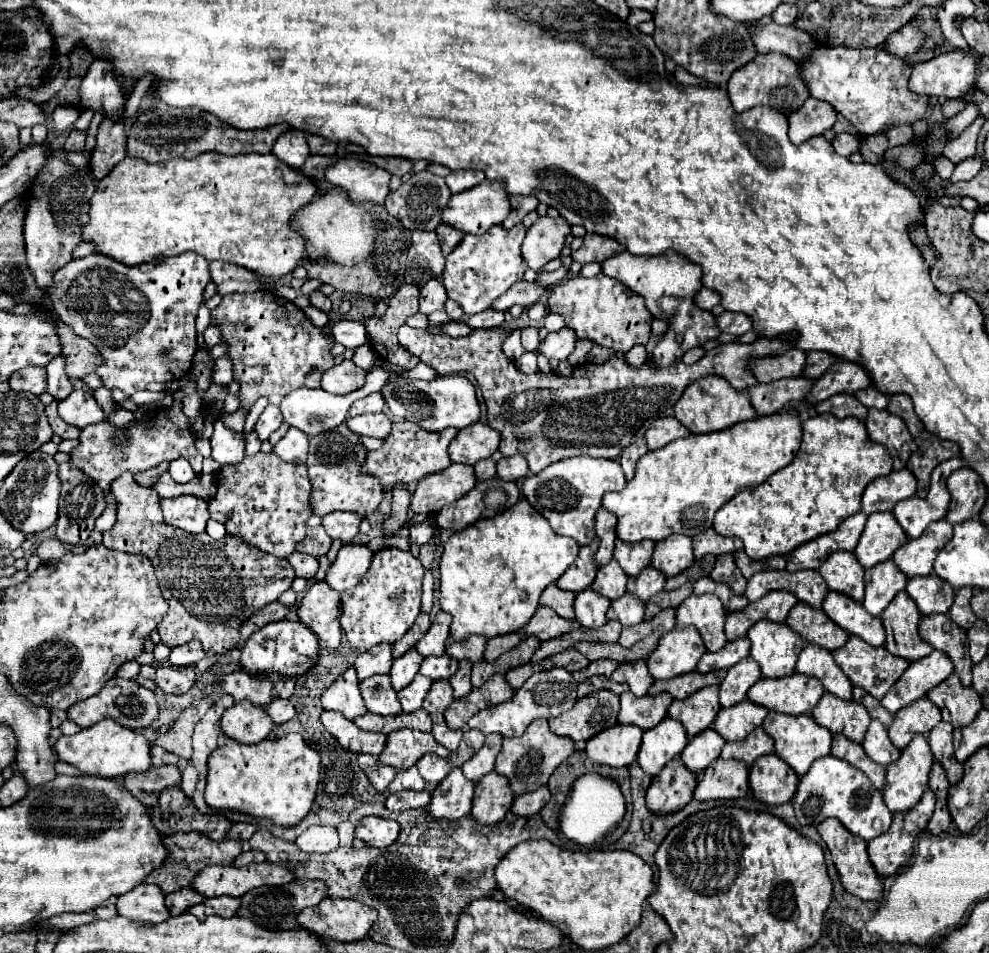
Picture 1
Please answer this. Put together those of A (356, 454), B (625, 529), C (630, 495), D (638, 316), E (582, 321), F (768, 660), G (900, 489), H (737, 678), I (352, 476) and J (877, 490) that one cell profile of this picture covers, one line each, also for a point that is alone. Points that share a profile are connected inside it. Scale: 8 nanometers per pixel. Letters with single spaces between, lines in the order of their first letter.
A I
B C
D E
F
G J
H

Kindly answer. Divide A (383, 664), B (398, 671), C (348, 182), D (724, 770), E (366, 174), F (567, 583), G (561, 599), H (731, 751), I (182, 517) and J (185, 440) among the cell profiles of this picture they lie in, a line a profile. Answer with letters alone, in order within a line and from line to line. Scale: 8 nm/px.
A
B
C E
D
F
G
H
I
J

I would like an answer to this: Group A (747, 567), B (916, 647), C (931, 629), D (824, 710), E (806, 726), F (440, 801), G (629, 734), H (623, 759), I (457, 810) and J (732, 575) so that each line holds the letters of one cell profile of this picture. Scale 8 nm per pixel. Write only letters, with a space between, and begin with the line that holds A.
A
B
C
D
E
F I
G H
J

